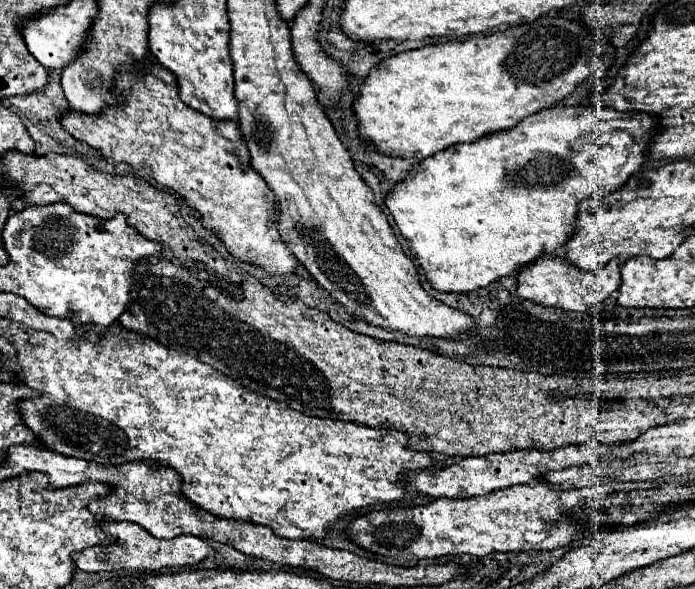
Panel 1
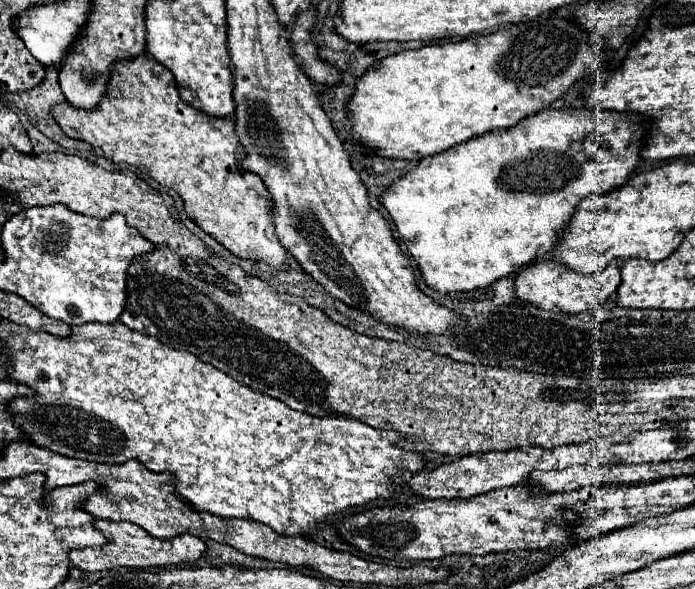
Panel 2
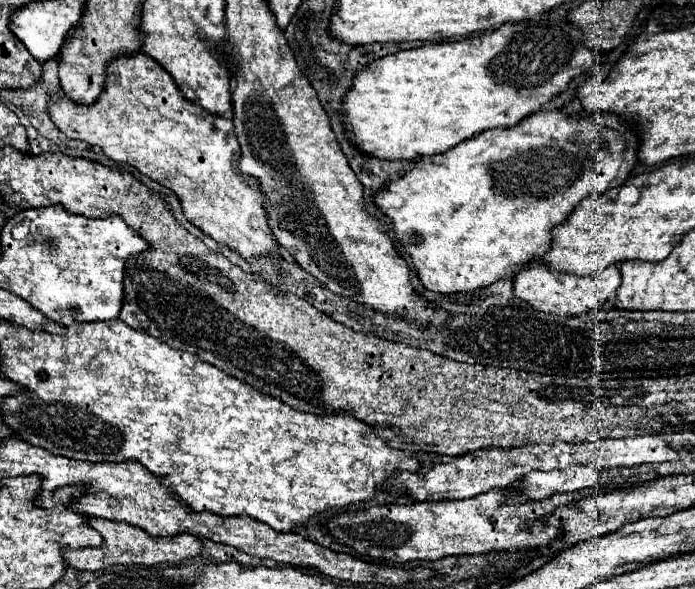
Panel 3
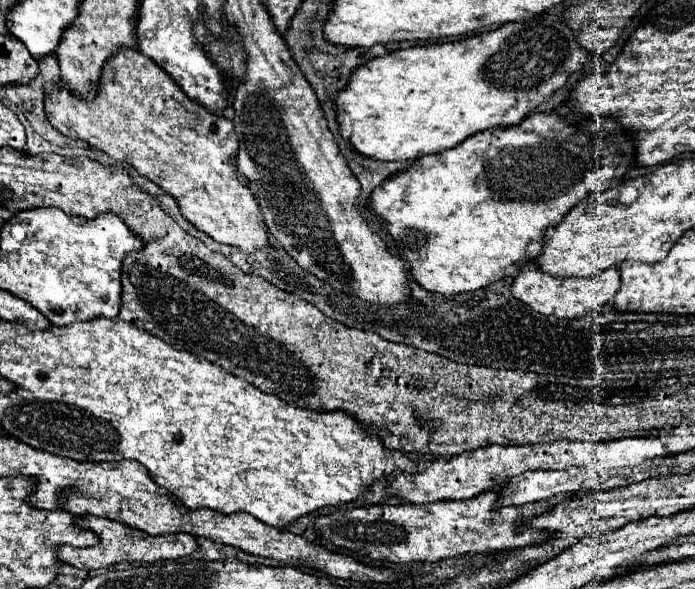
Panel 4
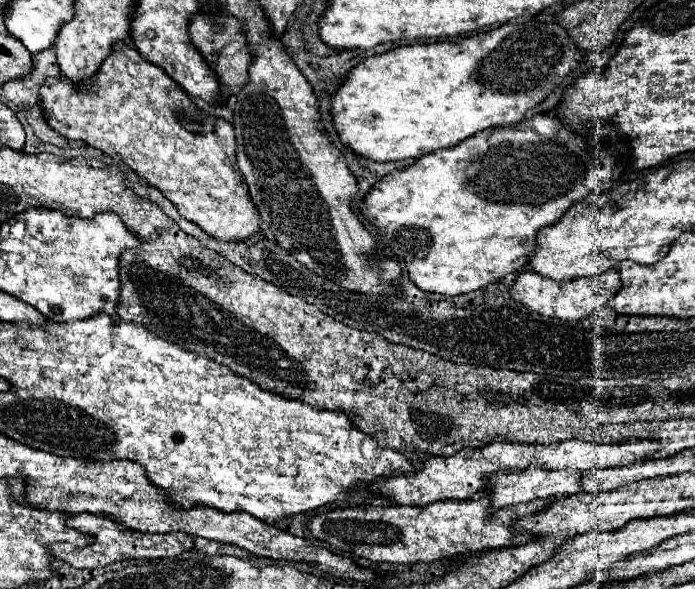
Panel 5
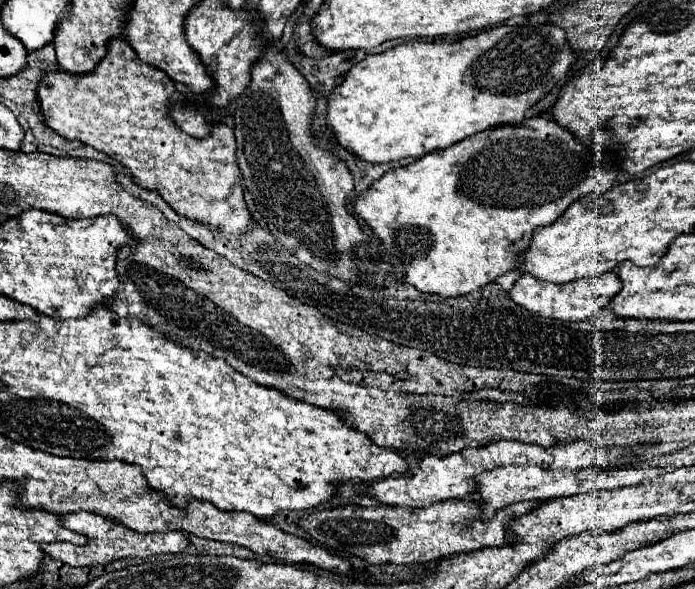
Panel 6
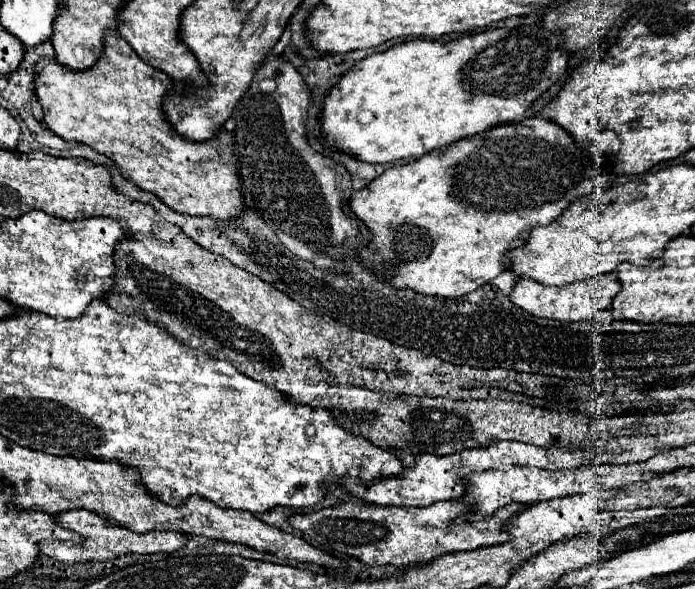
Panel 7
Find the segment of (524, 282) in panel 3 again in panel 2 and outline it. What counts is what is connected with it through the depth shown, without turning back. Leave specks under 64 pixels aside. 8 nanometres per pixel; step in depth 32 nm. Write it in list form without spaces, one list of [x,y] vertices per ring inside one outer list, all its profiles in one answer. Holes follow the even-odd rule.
[[[536,260],[530,266],[522,268],[514,280],[516,296],[538,306],[540,310],[550,312],[564,312],[564,314],[578,314],[596,308],[598,304],[606,302],[620,286],[620,270],[618,264],[612,262],[604,268],[602,274],[576,274],[568,272],[568,268],[552,262],[552,260]]]

